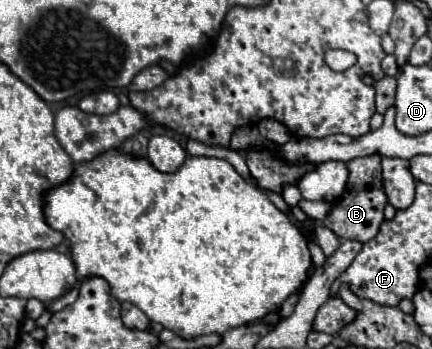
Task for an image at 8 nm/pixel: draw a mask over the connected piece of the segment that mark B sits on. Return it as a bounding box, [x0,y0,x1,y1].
[324,153,388,243]

